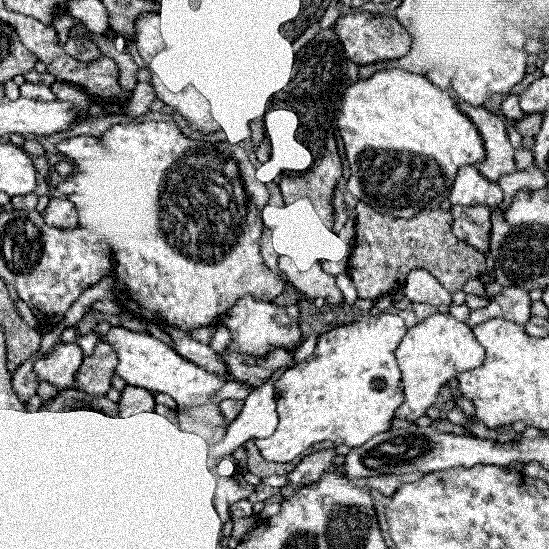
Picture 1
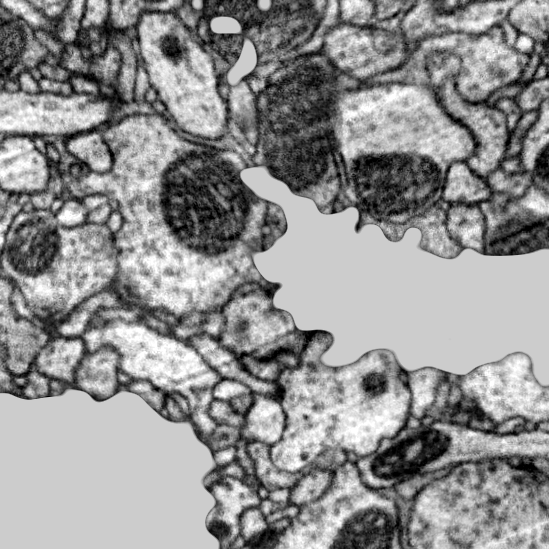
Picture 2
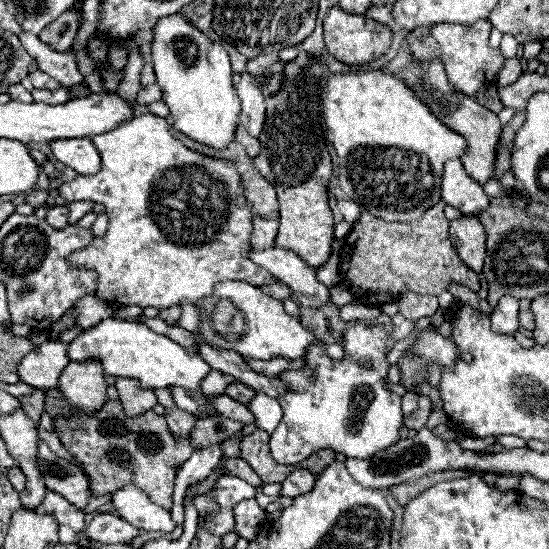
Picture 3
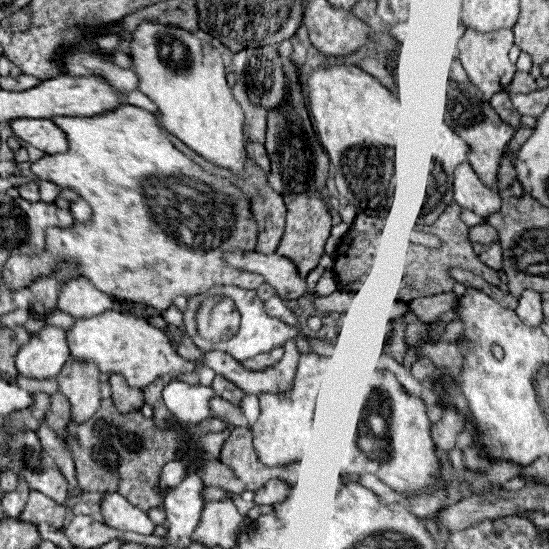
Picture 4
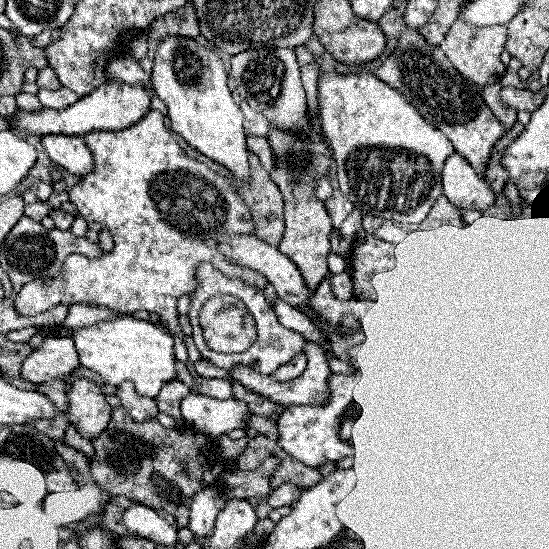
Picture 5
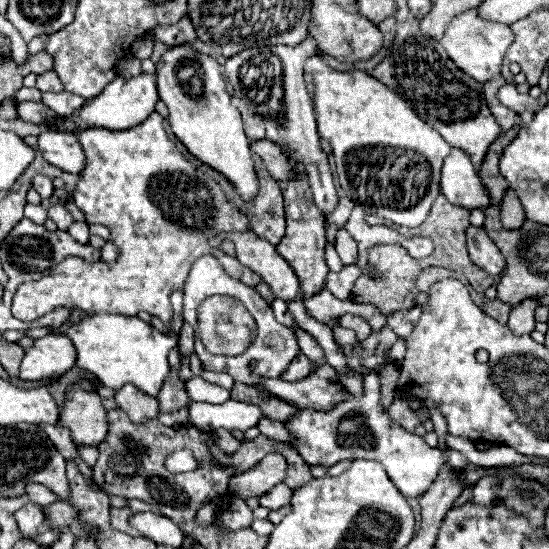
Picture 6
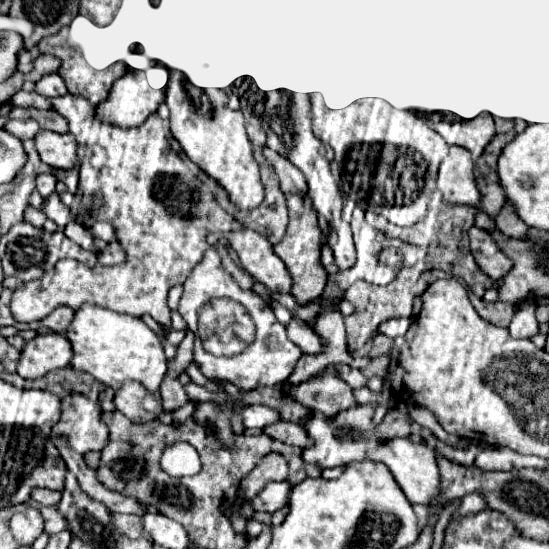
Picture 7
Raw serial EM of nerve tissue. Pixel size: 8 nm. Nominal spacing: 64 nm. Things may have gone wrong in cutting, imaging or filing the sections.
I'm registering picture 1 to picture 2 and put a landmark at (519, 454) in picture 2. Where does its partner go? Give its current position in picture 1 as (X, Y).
(512, 465)

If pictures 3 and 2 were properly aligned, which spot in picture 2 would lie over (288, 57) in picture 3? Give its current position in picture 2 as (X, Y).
(281, 69)

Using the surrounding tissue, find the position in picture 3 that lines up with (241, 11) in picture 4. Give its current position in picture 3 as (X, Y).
(251, 17)

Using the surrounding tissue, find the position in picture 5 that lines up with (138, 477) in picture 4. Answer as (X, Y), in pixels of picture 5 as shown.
(155, 482)

